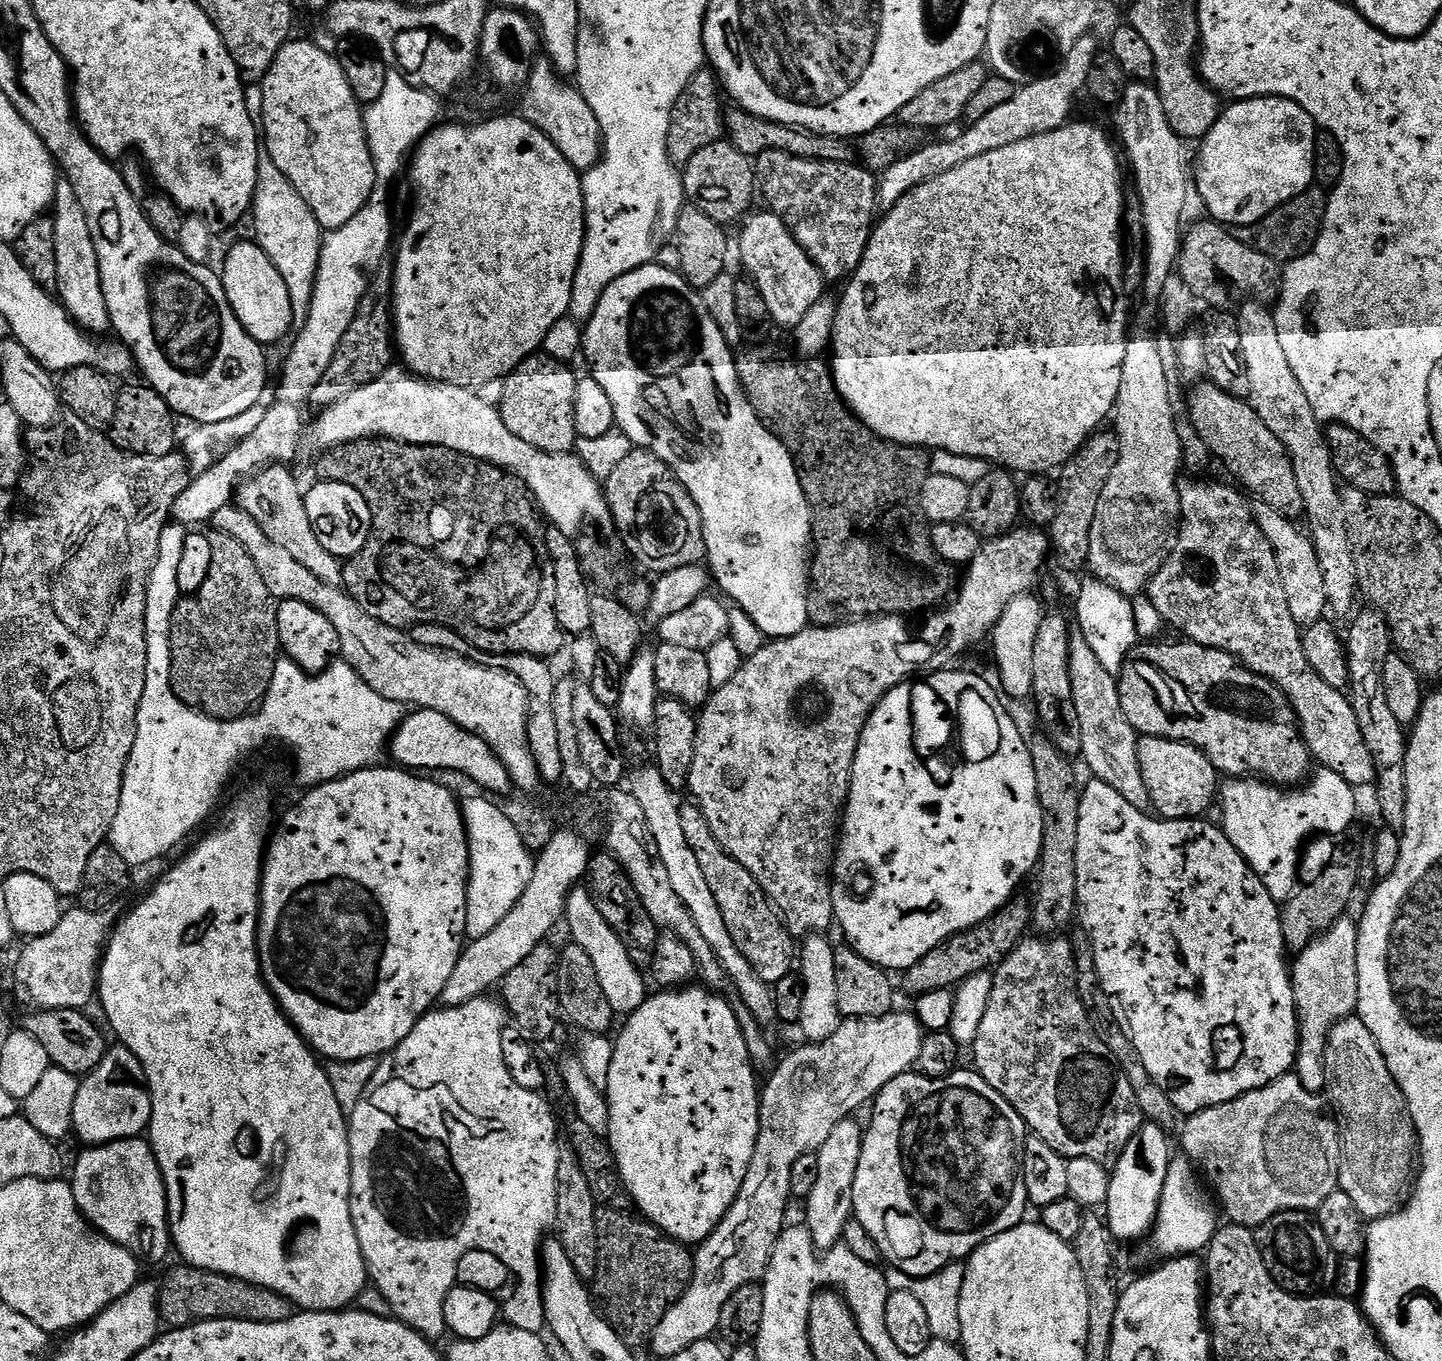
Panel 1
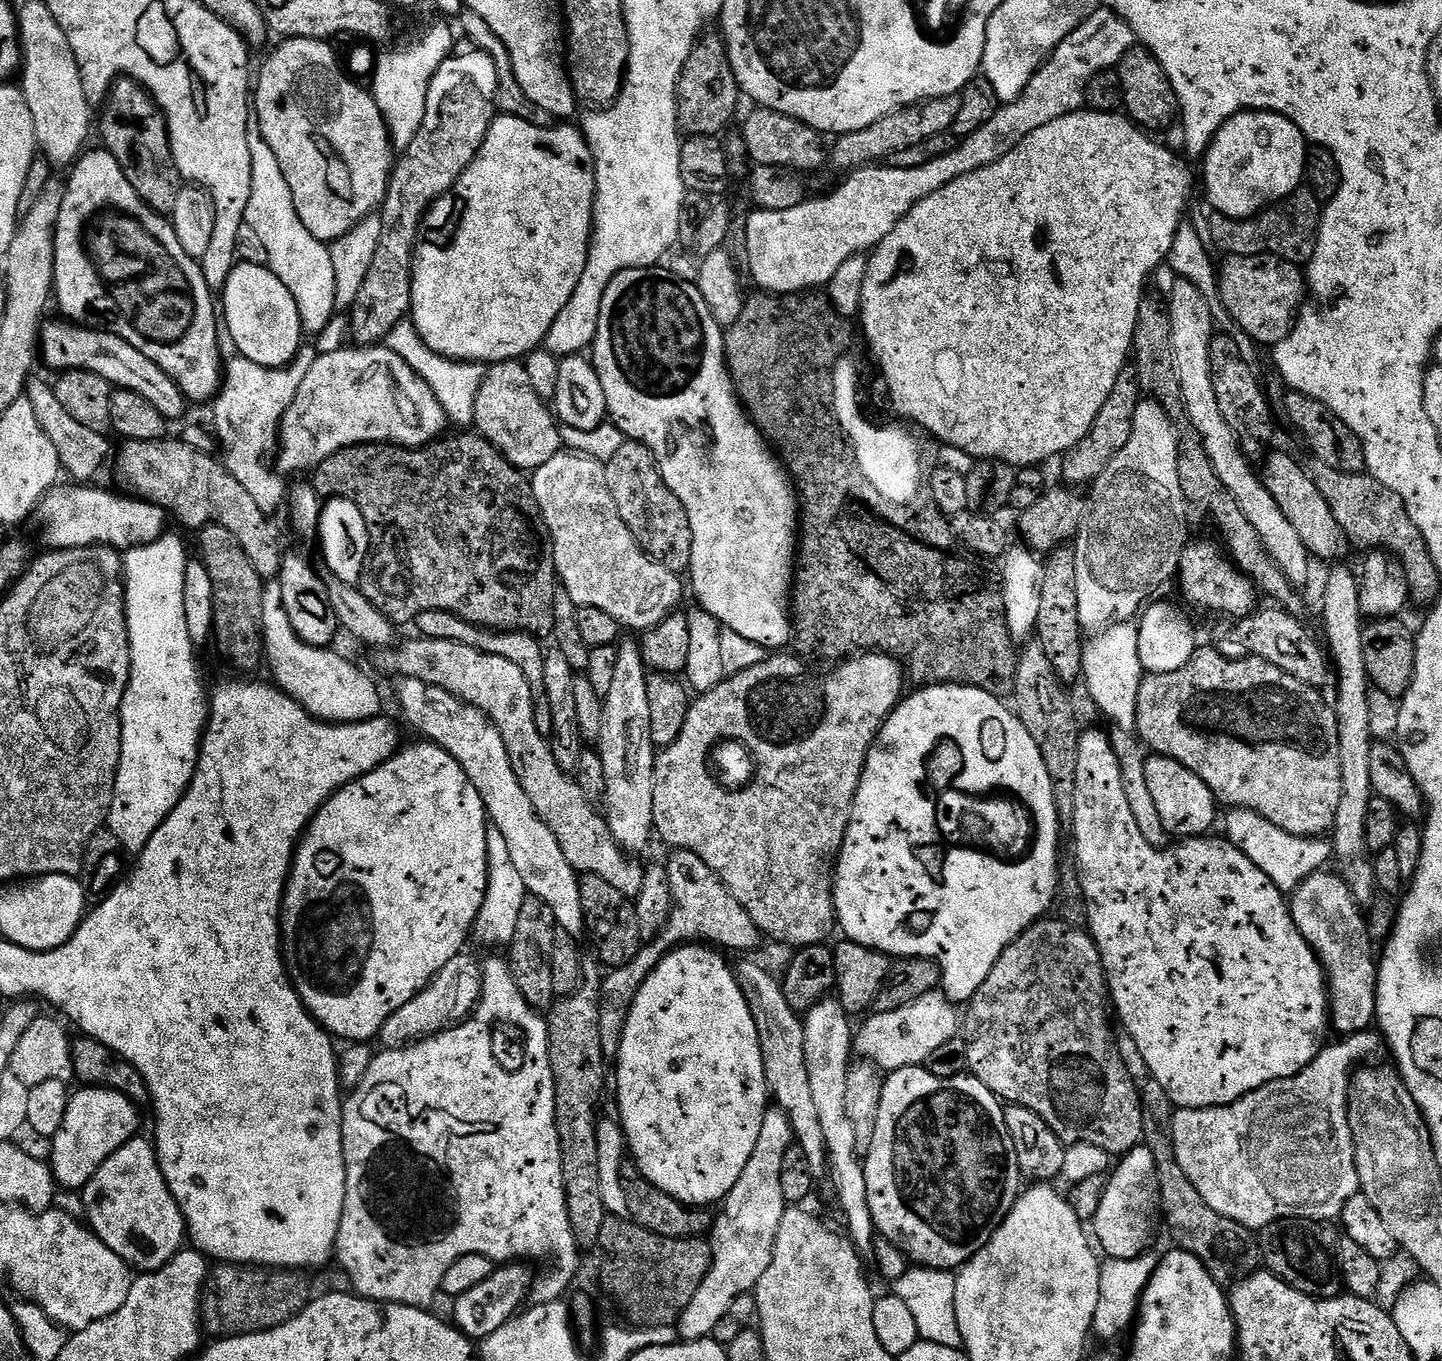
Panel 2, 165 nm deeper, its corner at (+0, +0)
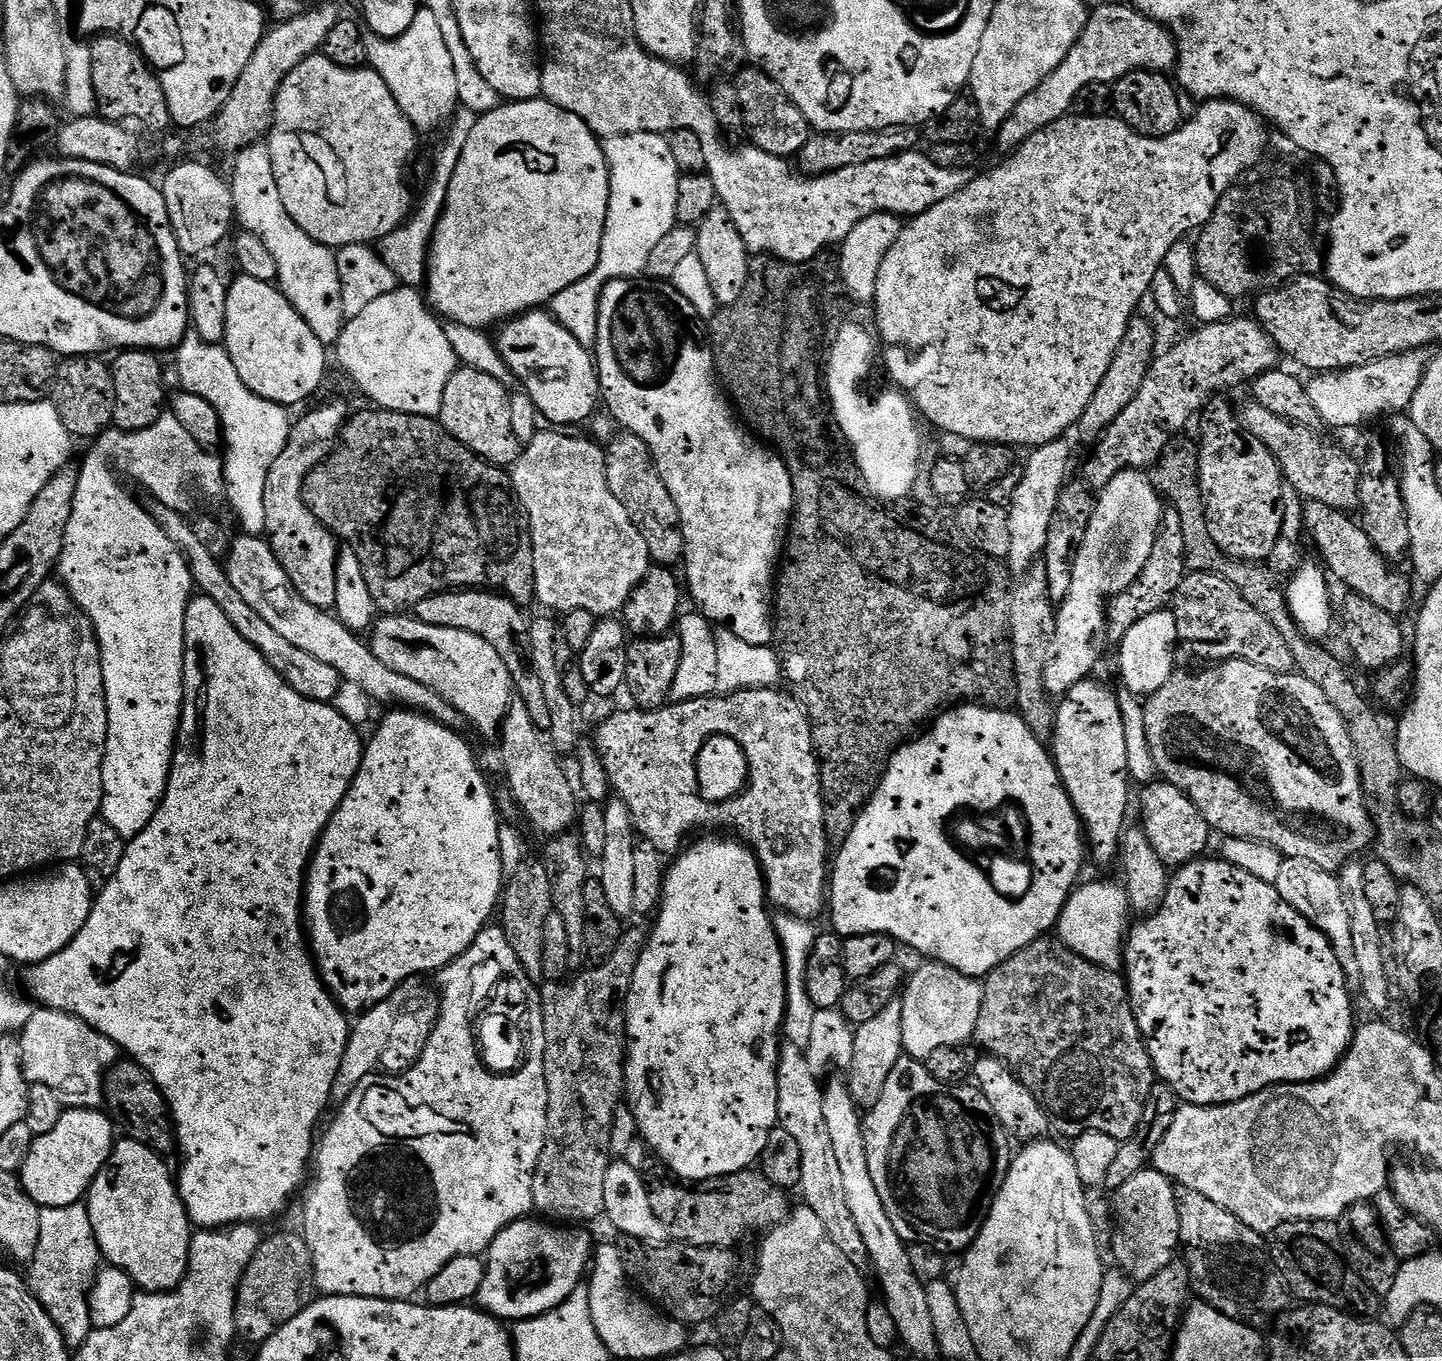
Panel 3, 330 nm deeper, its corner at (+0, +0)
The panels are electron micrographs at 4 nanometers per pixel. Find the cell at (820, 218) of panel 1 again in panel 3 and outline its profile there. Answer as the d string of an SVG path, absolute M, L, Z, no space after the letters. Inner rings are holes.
M755 66L741 67L734 77L734 85L738 90L739 105L742 106L742 118L747 128L746 136L757 148L766 150L766 154L774 154L785 158L799 157L800 151L810 142L814 135L812 121L804 117L794 102L766 74Z

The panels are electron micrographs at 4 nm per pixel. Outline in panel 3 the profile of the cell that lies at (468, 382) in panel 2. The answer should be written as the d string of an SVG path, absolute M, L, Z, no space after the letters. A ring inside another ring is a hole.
M398 286L394 291L370 302L362 313L351 317L334 345L343 370L383 411L409 413L411 416L439 417L446 384L460 367L454 348L444 330L445 325L429 308L423 293L412 286Z

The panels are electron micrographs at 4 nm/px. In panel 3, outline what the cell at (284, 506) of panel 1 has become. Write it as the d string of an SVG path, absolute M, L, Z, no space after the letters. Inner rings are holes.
M384 614L370 629L370 647L374 658L394 674L406 674L414 682L422 682L448 704L454 706L484 736L501 735L504 719L514 699L514 673L506 670L502 654L466 630L450 630L446 626L426 626L412 614Z

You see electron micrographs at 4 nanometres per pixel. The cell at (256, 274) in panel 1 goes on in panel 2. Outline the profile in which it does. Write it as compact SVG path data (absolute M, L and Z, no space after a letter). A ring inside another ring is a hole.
M237 263L233 267L230 278L222 289L222 320L228 323L228 336L236 343L235 350L241 357L259 366L279 368L290 362L302 345L302 329L298 318L298 305L294 302L294 294L282 286L280 279L274 275L271 268L262 264Z

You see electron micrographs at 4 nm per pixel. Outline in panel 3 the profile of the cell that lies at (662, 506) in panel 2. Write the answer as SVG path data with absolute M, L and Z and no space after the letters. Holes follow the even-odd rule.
M617 431L607 441L605 464L610 490L646 538L653 561L660 566L679 565L684 559L684 531L680 525L678 506L674 506L674 498L670 498L670 490L666 490L646 442L632 432Z

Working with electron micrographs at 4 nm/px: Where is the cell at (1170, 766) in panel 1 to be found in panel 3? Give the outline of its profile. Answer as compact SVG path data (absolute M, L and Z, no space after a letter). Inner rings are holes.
M1163 778L1143 785L1139 791L1139 823L1146 838L1150 838L1150 846L1154 846L1154 854L1158 854L1158 858L1162 858L1162 862L1172 870L1183 868L1191 860L1201 859L1207 853L1204 851L1208 848L1210 829L1206 818L1202 818L1198 806L1194 806L1194 802L1190 802L1190 798L1186 798L1186 794L1178 790L1178 786Z

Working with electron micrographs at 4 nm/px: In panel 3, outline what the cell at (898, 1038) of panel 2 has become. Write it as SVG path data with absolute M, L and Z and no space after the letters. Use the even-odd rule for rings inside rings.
M924 962L924 965L917 970L916 973L907 977L906 983L902 988L902 999L900 1005L902 1006L902 1042L904 1043L905 1053L913 1060L921 1062L927 1061L930 1054L934 1054L934 1050L938 1050L941 1046L954 1046L955 1048L967 1045L967 1040L971 1041L976 1034L976 1027L978 1026L978 1014L982 1010L982 998L984 997L984 986L979 979L962 974L958 970L954 970L945 964L938 964L935 962Z

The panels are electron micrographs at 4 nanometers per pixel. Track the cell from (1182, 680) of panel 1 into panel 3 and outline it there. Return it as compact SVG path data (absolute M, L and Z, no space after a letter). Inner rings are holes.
M1225 660L1211 665L1213 668L1204 668L1201 672L1173 671L1172 677L1153 696L1143 701L1146 714L1146 742L1150 742L1150 754L1154 754L1154 766L1157 773L1163 779L1170 781L1206 818L1209 829L1213 833L1221 832L1221 837L1242 838L1243 840L1257 840L1263 844L1269 844L1271 848L1277 848L1280 855L1285 858L1306 858L1314 862L1322 870L1333 874L1359 857L1359 852L1364 852L1373 847L1374 833L1372 831L1372 819L1368 817L1368 807L1364 801L1364 791L1360 781L1360 771L1356 761L1356 751L1352 749L1350 734L1346 730L1346 722L1338 714L1338 710L1304 676L1299 674L1281 674L1271 672L1262 666L1254 666L1245 660Z

